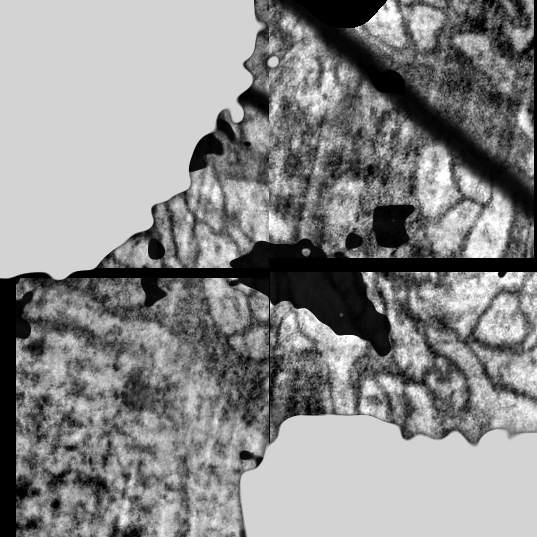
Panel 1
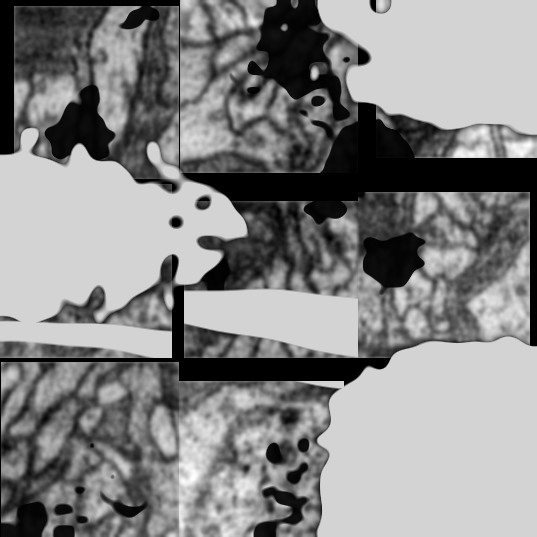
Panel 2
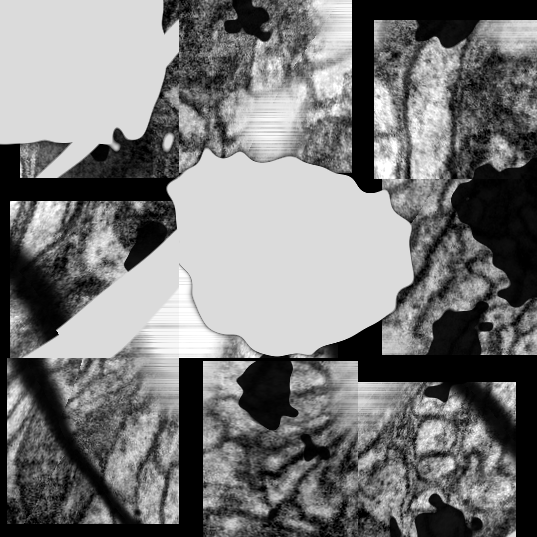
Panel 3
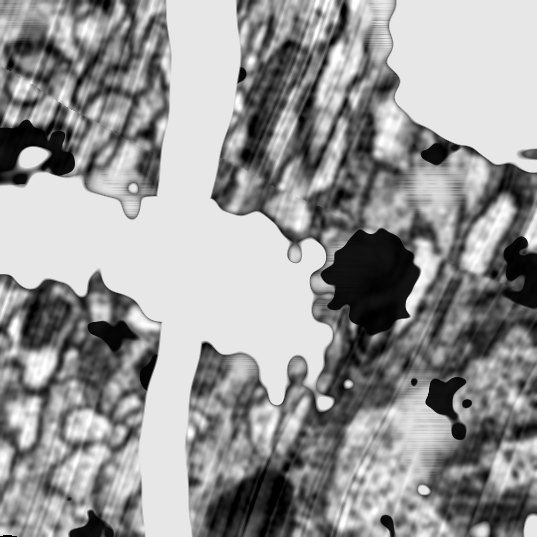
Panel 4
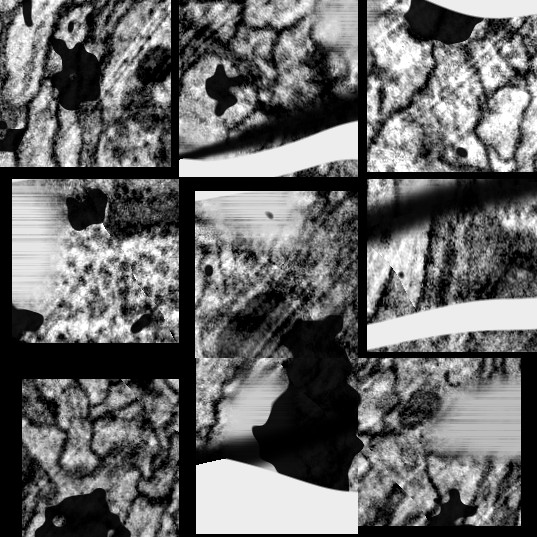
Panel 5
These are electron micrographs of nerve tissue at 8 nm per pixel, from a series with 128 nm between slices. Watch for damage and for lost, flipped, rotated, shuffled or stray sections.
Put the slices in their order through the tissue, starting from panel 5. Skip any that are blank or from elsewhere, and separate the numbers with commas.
5, 4, 3, 2, 1

